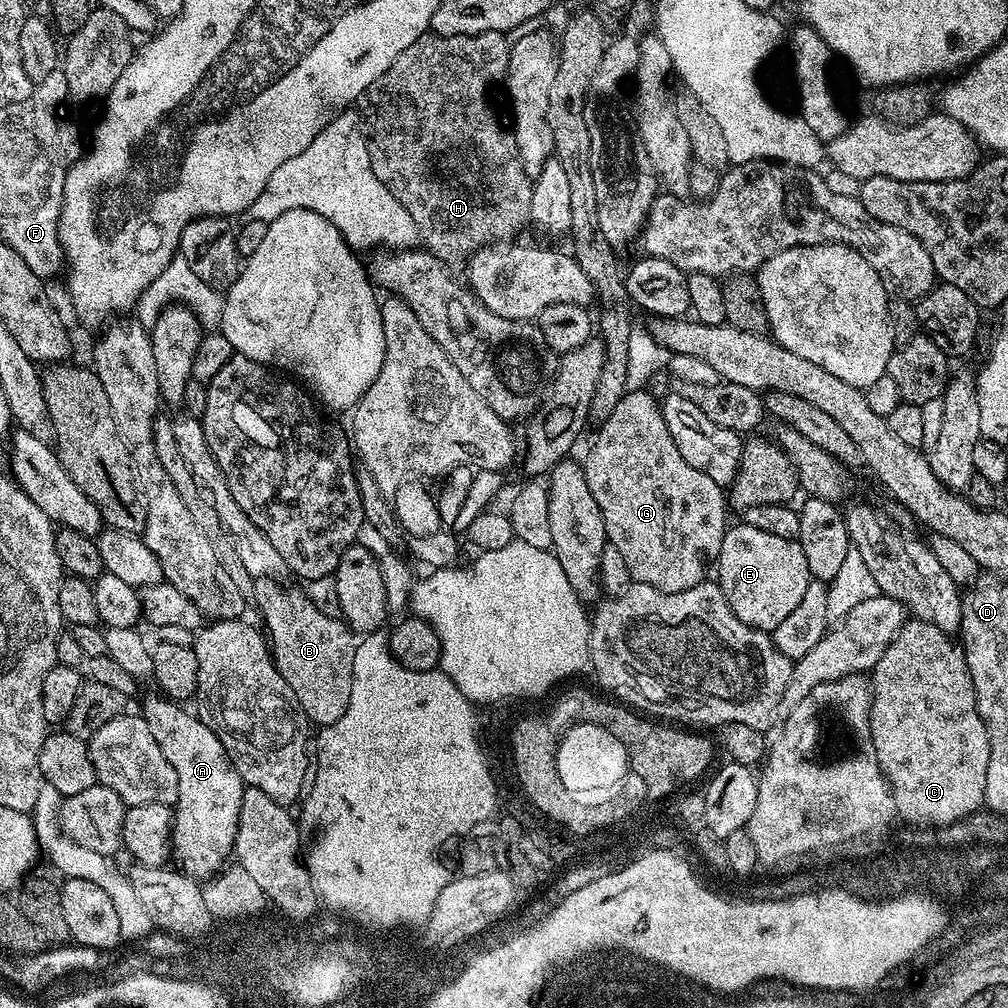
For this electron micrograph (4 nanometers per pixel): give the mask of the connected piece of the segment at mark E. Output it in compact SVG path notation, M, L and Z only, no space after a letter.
M743 522L734 524L725 531L722 538L720 557L714 565L714 576L715 572L717 576L715 579L724 591L726 602L730 602L730 610L734 610L734 614L738 614L738 618L746 622L746 626L771 634L796 609L798 602L806 594L806 586L813 583L810 566L806 566L806 554L802 554L799 540L778 538L777 535L768 534Z

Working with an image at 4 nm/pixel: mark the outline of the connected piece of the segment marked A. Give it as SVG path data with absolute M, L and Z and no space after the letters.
M162 694L148 696L144 700L142 715L149 723L150 731L158 742L158 747L166 756L166 760L173 764L178 774L178 796L174 805L174 819L172 822L171 855L180 859L179 867L191 877L209 878L217 875L225 867L227 856L233 855L236 835L239 826L239 807L246 787L244 779L232 764L226 754L222 742L218 742L218 734L202 722L195 711L188 712L183 703L166 698Z

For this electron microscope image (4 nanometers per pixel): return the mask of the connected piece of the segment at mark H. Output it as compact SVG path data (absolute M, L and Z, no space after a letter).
M479 32L469 36L438 36L435 34L425 34L419 36L414 43L406 46L398 58L378 78L369 88L364 91L362 97L362 116L366 121L366 135L370 141L372 150L372 169L374 174L388 187L390 194L410 210L414 222L418 226L420 244L433 256L437 256L443 264L455 266L463 265L471 257L473 252L479 252L481 248L486 248L491 244L501 242L512 242L517 239L520 227L530 220L530 198L532 197L533 177L522 166L516 139L512 137L511 131L507 127L500 125L500 120L494 113L488 112L488 107L492 104L492 91L496 88L496 83L503 81L508 74L508 49L507 38L502 32Z

